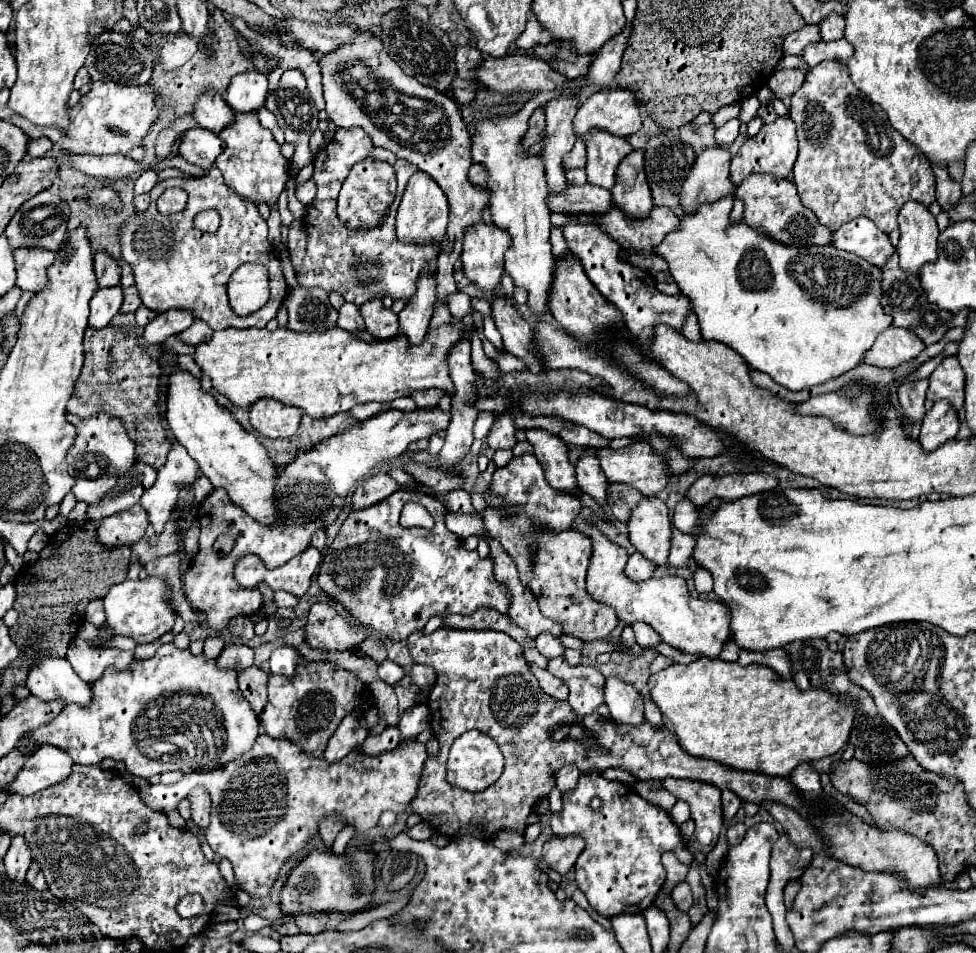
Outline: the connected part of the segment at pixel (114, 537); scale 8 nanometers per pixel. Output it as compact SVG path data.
M137 503L127 511L103 519L97 527L97 539L107 547L133 545L145 535L147 525L147 511Z

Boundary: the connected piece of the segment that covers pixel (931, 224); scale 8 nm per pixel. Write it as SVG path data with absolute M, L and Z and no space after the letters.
M909 201L899 209L901 239L897 253L901 257L901 269L917 273L925 263L937 257L937 221L925 205Z

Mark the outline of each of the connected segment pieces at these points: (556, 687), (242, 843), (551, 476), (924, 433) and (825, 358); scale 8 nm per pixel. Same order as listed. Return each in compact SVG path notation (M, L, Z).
M531 665L531 673L537 677L539 687L541 687L547 695L551 695L551 697L555 697L555 699L559 699L559 701L565 701L565 699L567 699L567 693L569 693L567 685L563 685L563 681L559 681L555 675L547 673L547 669L541 669L541 667Z
M263 733L257 737L255 745L243 757L239 757L239 761L229 761L227 765L223 765L223 769L215 769L211 773L187 773L181 777L181 781L173 785L159 783L141 787L139 797L143 797L143 805L147 805L149 809L171 813L195 785L205 785L213 801L211 823L205 833L207 841L219 857L231 861L235 879L241 883L241 889L247 891L253 899L261 899L269 895L273 881L277 879L277 873L283 867L283 861L291 855L301 853L301 847L309 839L319 835L319 821L325 815L341 815L347 819L349 825L357 827L357 833L365 833L377 825L379 815L383 811L391 809L395 813L403 813L417 795L427 757L429 755L425 743L407 741L379 757L367 757L361 751L353 751L337 763L329 763L325 759L307 755L293 741L273 739Z
M525 429L525 437L533 445L533 453L545 471L547 483L559 491L575 493L575 467L567 459L565 443L545 429Z
M937 401L931 407L931 411L927 411L927 415L923 417L919 441L923 443L925 451L933 451L943 443L955 439L957 431L959 431L957 411L951 409L947 401Z
M723 197L719 201L713 203L703 203L695 213L691 215L681 215L681 225L675 233L667 235L661 243L659 249L655 249L655 253L659 257L663 257L669 263L669 271L673 275L673 281L679 285L681 295L685 295L691 303L693 313L699 319L699 327L701 327L701 335L705 341L719 341L727 347L731 347L733 351L737 351L753 369L767 373L777 385L783 385L789 391L801 391L813 385L821 385L829 379L835 379L839 375L843 375L845 371L851 371L865 355L865 351L869 351L877 339L877 335L881 331L885 331L891 325L891 317L883 311L879 299L881 299L881 269L867 263L865 259L851 255L847 251L839 251L833 245L825 245L825 247L793 247L793 245L779 245L779 241L771 241L769 237L763 237L763 233L755 233L755 229L751 229L743 219L739 221L731 221L729 213L733 209L733 197Z

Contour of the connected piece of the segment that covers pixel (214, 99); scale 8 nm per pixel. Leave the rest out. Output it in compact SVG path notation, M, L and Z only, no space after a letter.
M211 89L211 93L203 93L203 97L199 97L199 101L195 103L193 117L195 117L199 127L209 129L213 133L219 133L221 129L231 125L233 111L225 103L225 99Z

